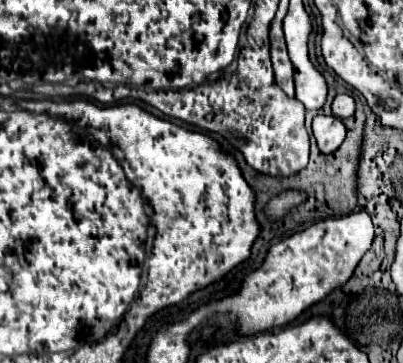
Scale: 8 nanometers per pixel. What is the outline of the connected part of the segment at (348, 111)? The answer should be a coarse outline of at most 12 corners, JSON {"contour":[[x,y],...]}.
{"contour":[[336,95],[332,113],[340,119],[352,117],[356,111],[350,95]]}

